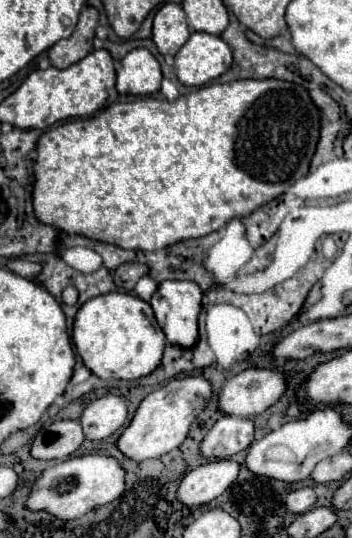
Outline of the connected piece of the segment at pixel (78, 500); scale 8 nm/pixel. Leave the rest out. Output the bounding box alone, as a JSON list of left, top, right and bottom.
[28,455,126,519]

